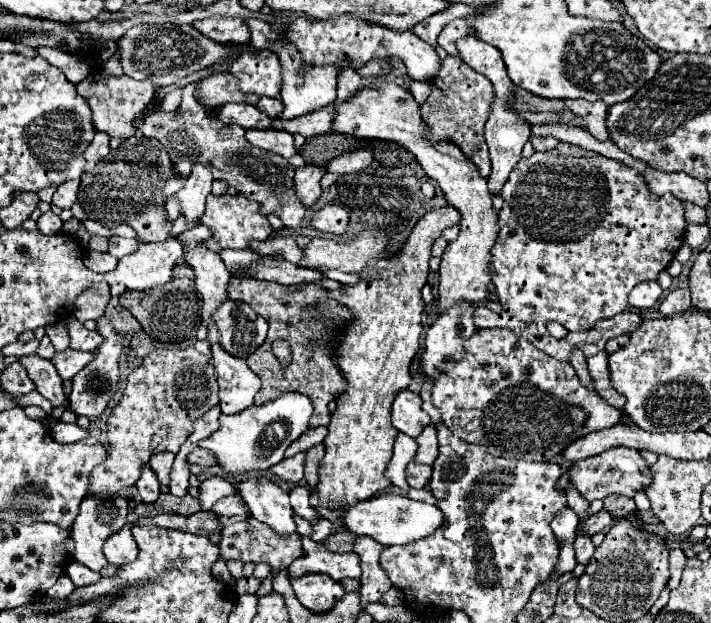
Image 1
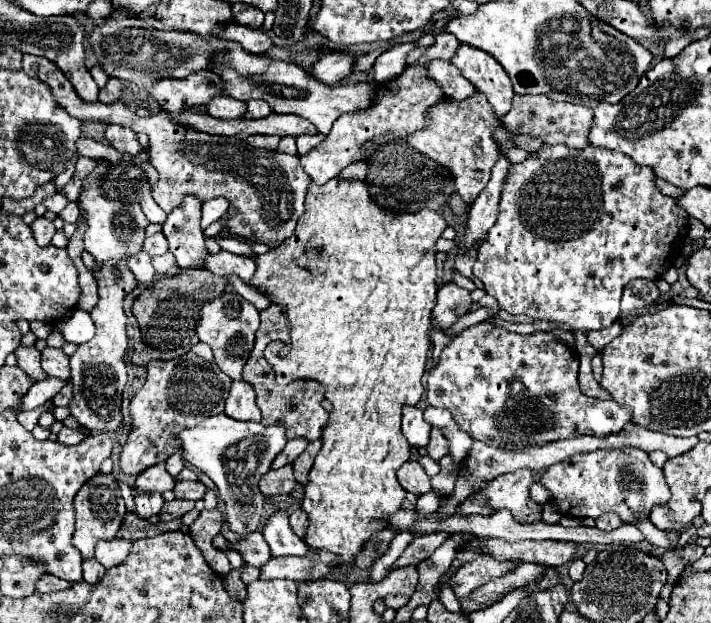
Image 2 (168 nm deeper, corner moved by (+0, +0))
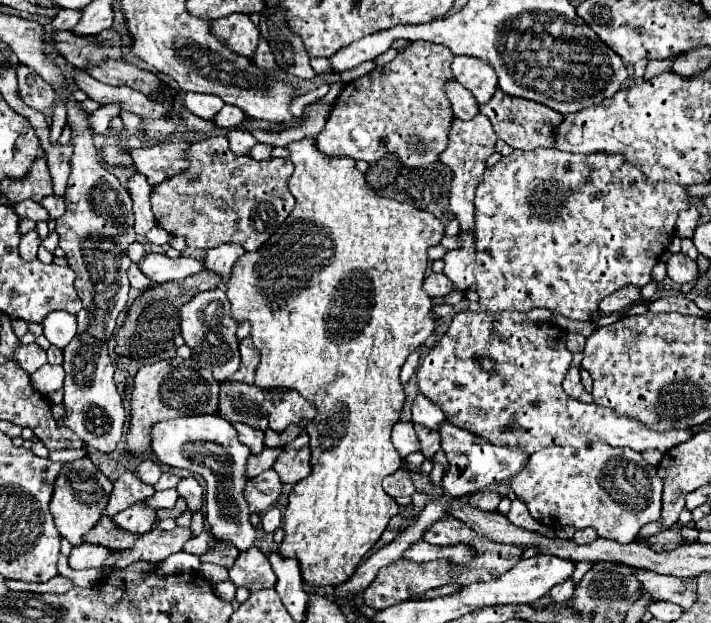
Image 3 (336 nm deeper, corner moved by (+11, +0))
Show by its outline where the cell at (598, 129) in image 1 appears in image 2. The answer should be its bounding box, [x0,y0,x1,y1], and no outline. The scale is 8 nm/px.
[502,96,592,148]

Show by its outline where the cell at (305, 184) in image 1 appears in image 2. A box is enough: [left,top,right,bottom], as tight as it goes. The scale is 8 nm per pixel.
[300,32,460,184]

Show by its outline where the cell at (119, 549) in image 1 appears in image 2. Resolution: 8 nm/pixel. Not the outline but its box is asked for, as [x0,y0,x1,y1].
[94,538,130,568]

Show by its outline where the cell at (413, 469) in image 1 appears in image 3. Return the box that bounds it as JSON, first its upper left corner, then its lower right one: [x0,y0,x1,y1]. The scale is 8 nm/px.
[383,468,415,498]

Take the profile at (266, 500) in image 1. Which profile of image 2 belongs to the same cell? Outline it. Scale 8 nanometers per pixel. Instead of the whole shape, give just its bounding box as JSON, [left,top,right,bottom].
[262,510,310,556]

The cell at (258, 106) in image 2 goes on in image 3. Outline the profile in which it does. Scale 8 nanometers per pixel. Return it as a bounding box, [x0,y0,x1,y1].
[213,106,245,128]

